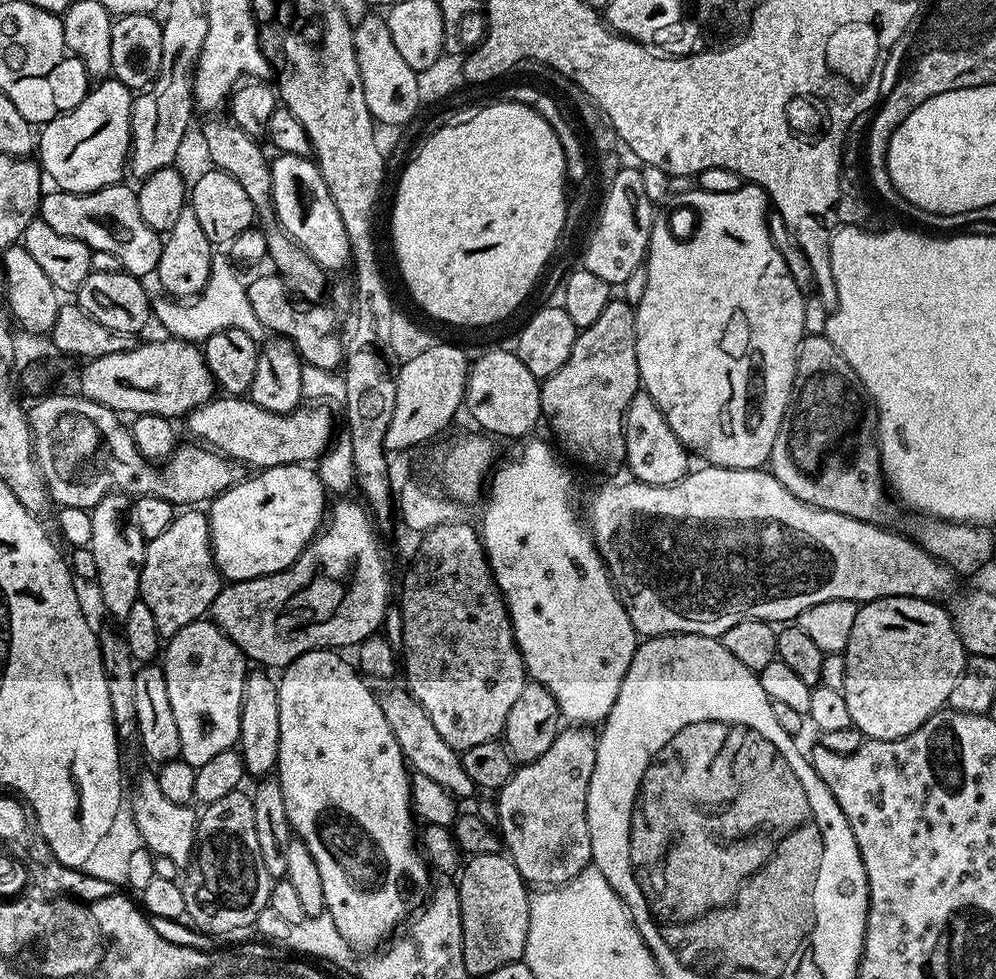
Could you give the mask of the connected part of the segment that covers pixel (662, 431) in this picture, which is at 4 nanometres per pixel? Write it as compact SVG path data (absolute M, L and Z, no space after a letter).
M641 390L630 402L624 415L624 437L626 438L626 458L624 459L627 471L632 471L637 481L642 484L676 484L688 475L690 453L683 442L670 430L670 422L658 410L654 398Z

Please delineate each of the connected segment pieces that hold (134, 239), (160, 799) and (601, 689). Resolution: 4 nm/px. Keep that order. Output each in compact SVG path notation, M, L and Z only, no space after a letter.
M128 182L111 184L93 192L48 190L41 195L38 216L57 234L78 238L78 242L91 248L93 253L113 256L123 271L148 278L156 271L164 245L161 233L142 222L142 210L138 210L136 193L137 189L131 188Z
M140 772L132 784L132 801L130 801L132 817L138 826L138 834L143 847L152 853L153 857L170 858L177 869L187 869L192 853L196 847L196 822L198 812L195 807L175 804L170 798L165 798L162 790L158 790L156 772Z
M536 438L521 443L525 444L517 456L510 457L505 464L495 465L483 501L484 513L478 523L480 541L484 544L496 587L508 607L527 679L533 684L546 686L546 690L554 694L554 702L558 702L565 721L576 726L600 726L618 698L626 670L630 670L638 633L616 593L596 541L582 519L581 509L580 512L576 509L576 480L571 470L552 453L551 443L532 439Z

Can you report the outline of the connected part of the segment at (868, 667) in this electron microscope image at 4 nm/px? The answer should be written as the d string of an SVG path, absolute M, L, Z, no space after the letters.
M887 596L881 600L869 600L861 603L855 609L852 618L852 629L850 630L850 642L844 647L842 653L846 662L846 682L842 691L852 724L865 738L869 740L897 740L902 738L906 734L918 730L918 726L922 726L922 722L929 720L932 715L947 705L950 692L954 690L955 683L958 682L959 676L964 672L966 653L964 643L958 638L956 628L952 624L949 609L940 607L944 606L931 600L920 600L917 596Z

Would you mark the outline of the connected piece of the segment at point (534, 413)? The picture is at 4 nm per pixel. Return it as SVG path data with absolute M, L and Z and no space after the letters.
M492 348L484 352L480 357L471 361L468 370L468 385L464 391L466 412L476 419L477 429L496 436L520 436L527 437L536 428L536 423L541 423L540 415L540 385L541 381L516 357L515 351L504 348Z

